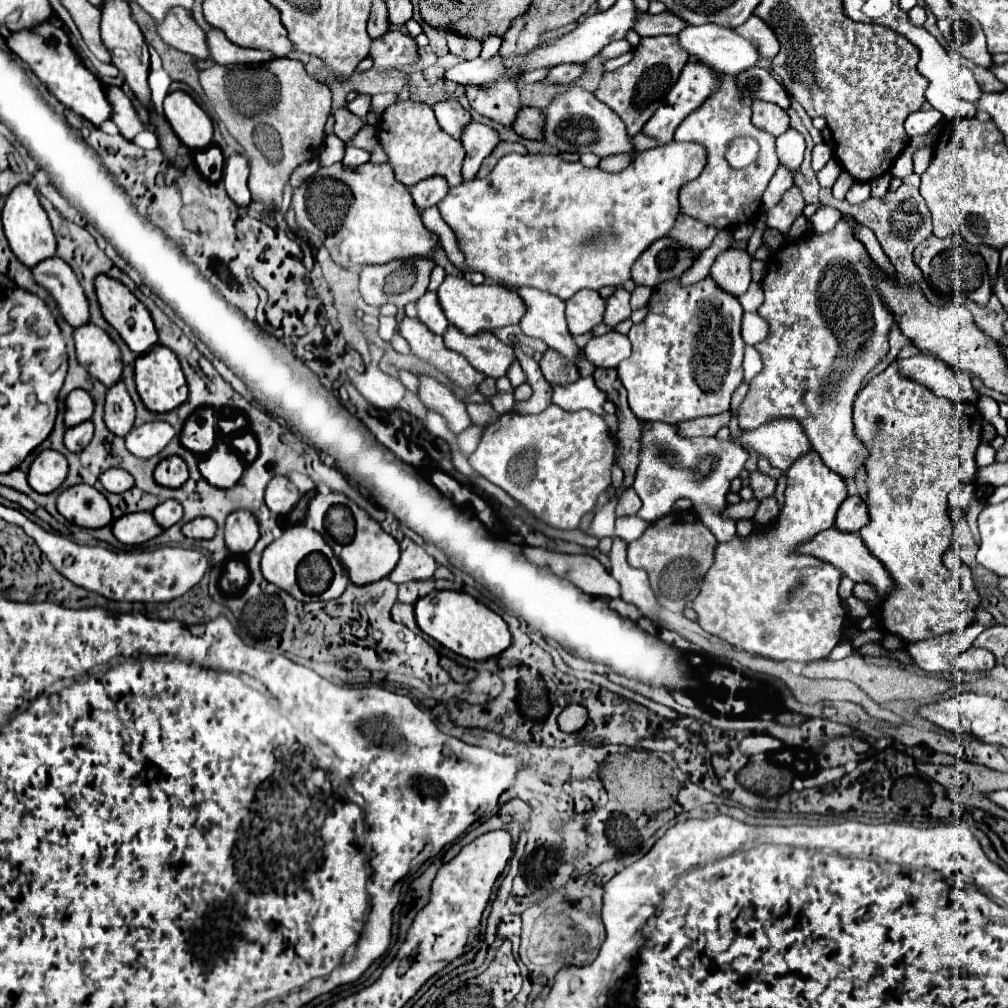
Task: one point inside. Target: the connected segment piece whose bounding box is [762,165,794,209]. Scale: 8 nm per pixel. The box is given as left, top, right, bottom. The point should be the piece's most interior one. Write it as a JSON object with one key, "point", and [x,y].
{"point":[783,179]}

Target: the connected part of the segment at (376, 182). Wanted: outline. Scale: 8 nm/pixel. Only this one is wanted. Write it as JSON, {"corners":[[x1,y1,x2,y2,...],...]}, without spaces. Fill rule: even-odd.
{"corners":[[335,163,329,169,319,169,313,179,299,189,293,189,291,205,297,223,317,235,333,261,341,267,383,265,415,257,431,259,433,249,439,245,437,235,421,223,421,215,415,209,409,189,397,181,389,163,365,163,351,171,341,163]]}

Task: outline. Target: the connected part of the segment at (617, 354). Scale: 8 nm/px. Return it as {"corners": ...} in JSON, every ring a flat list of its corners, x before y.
{"corners":[[609,331,607,335,601,337,593,337,587,345,585,345,585,355,587,359,595,365,595,367,603,367,603,369,613,369,617,367,623,359,627,359,631,355,631,343,627,339,627,335,621,335,617,331]]}

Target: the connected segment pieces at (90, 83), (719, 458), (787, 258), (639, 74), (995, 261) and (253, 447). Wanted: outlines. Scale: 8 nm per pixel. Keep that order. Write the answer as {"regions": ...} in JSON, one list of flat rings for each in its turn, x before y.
{"regions":[[[49,21,33,27,13,33,7,39,7,45,13,53,17,53,39,77,41,83,47,85,47,89,67,107,73,109,83,119,91,121,95,127,99,127,103,121,111,119,113,107,105,95,105,87,101,81,79,61,79,57,73,53,69,37,63,29,53,27]],[[645,423,643,427,643,449,639,455,639,469,635,475,633,489,639,495,643,507,639,509,639,517,643,521,657,521,671,513,673,503,681,497,687,497,693,501,695,507,699,507,701,515,699,519,711,529,715,539,719,543,729,541,735,537,735,521,725,519,719,515,727,507,725,495,729,493,731,479,735,479,745,461,749,459,749,453,735,445,733,441,719,441,717,437,693,437,693,439,683,439,677,435,677,429,673,425,665,423]],[[843,215,833,231,819,237,803,235,799,241,789,243,769,257,767,275,761,281,765,301,757,311,769,323,769,335,763,343,755,345,763,359,763,371,751,381,739,407,739,427,743,431,753,431,781,417,799,421,823,463,843,479,853,479,869,457,867,447,855,437,851,407,863,377,889,351,887,333,893,323,893,315,883,305,871,279,871,257,863,243,853,237,855,225,857,221,853,217]],[[675,35,643,37,639,47,635,47,635,57,627,65,603,75,595,97,621,117,629,135,637,135,657,111,661,99,665,99,665,95,671,91,673,83,677,83,687,57,687,51,677,43]],[[979,247,979,253,983,255,983,259,985,259,985,263,989,265,989,275,991,275,991,279,997,279,997,267,999,267,999,251,995,251,995,249,991,249,991,247]],[[245,433,245,435,239,435,233,439,233,447,237,449,237,453,241,455,241,459,249,465,255,461,257,457,257,439,255,435,251,433]]]}

